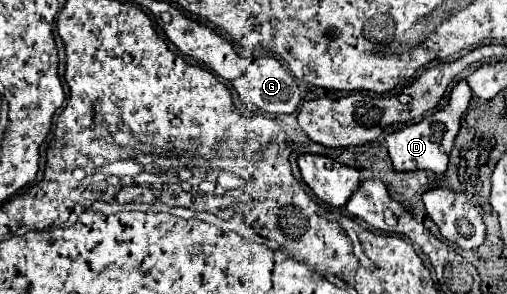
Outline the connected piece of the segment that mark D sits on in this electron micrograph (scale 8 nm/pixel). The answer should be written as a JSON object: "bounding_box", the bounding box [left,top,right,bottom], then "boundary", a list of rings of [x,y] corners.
{"bounding_box":[387,81,471,177],"boundary":[[[459,81],[455,89],[451,91],[449,105],[441,111],[435,111],[433,115],[427,115],[423,121],[403,127],[401,131],[395,131],[387,135],[387,151],[393,161],[395,171],[413,171],[413,169],[425,169],[433,171],[435,175],[443,177],[449,165],[449,153],[453,149],[453,141],[461,127],[461,115],[465,113],[467,105],[471,101],[471,89],[465,85],[465,81]]]}

